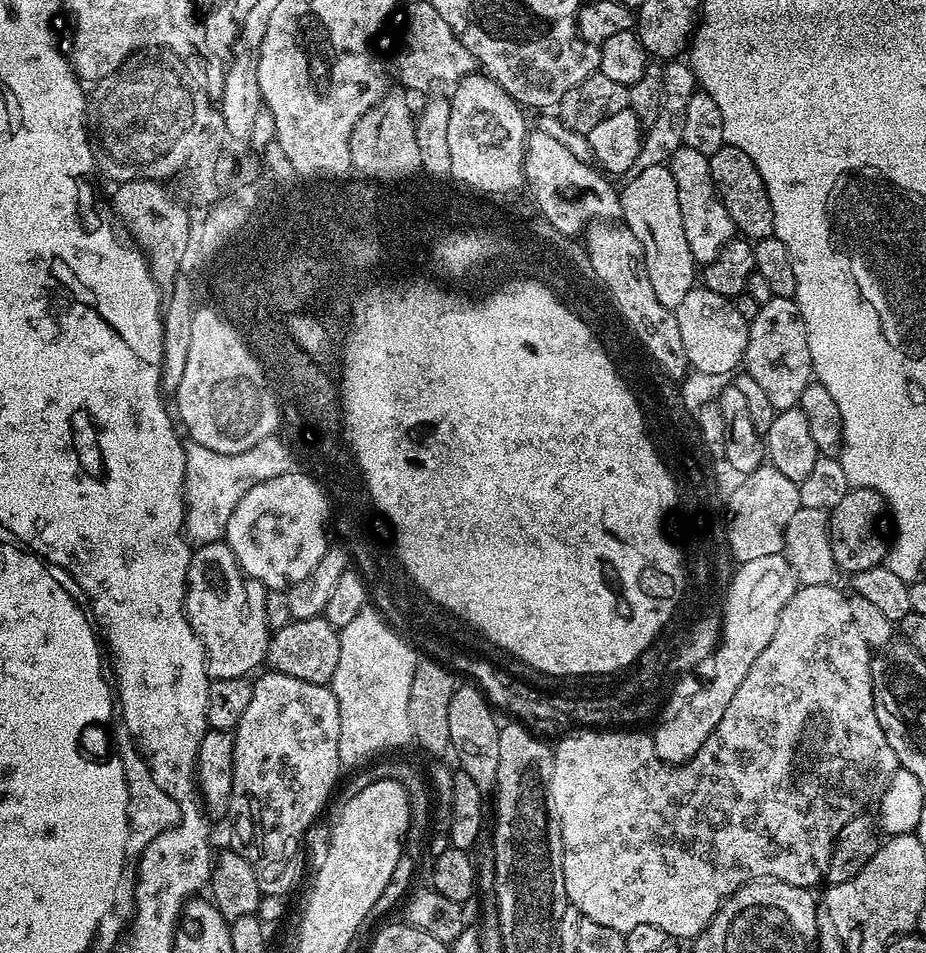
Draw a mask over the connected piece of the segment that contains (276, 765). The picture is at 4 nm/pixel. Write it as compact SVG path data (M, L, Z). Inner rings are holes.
M265 671L265 676L257 675L252 685L250 703L242 718L236 723L232 741L234 742L234 770L240 770L246 786L260 798L260 802L270 802L268 808L280 808L282 823L286 828L263 828L258 833L260 839L260 857L255 857L256 877L261 893L265 896L287 897L290 883L284 881L280 868L302 867L304 864L304 840L302 836L308 827L320 816L320 811L328 804L332 791L336 788L336 779L342 773L338 754L338 734L340 733L340 715L338 698L328 684L306 682L302 678L292 678L290 674ZM295 835L293 854L288 853L290 837Z

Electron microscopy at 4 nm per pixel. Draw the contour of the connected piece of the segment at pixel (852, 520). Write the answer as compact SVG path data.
M849 487L846 498L830 509L830 542L834 550L834 562L841 573L865 572L885 563L889 545L886 540L884 544L884 536L880 533L880 515L885 515L885 512L885 502L874 489L854 487Z

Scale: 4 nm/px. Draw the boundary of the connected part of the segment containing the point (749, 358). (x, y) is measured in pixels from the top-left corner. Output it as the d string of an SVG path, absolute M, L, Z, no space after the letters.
M772 296L761 303L758 314L748 326L748 345L742 368L747 376L758 382L758 386L762 386L766 398L770 398L770 406L774 406L777 412L799 405L802 390L813 383L814 373L808 331L795 299Z

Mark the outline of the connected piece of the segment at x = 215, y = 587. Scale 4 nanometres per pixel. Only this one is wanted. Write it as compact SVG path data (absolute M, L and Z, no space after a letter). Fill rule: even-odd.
M204 542L193 551L184 594L184 613L188 616L190 626L204 643L204 659L208 661L208 674L212 680L247 677L257 671L255 668L259 664L265 663L270 635L266 618L267 597L268 592L262 590L261 585L251 578L246 579L244 567L240 565L238 558L232 553L227 543Z

